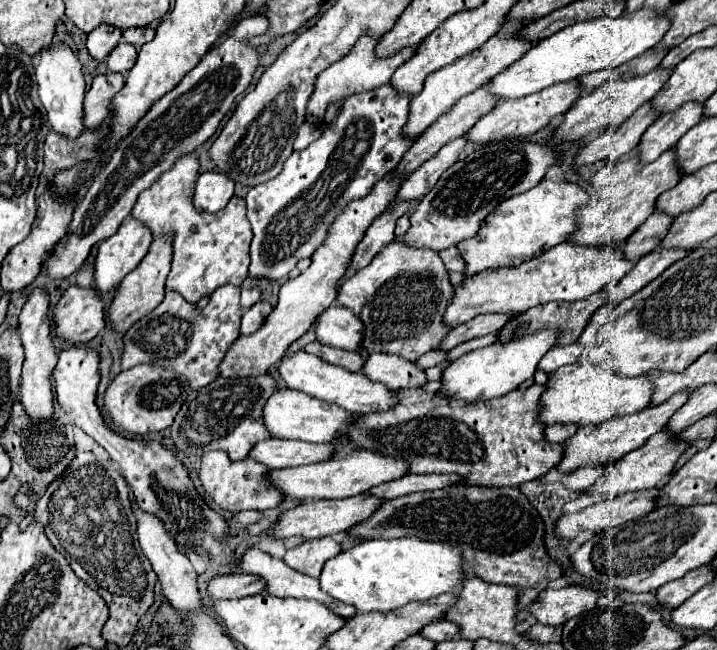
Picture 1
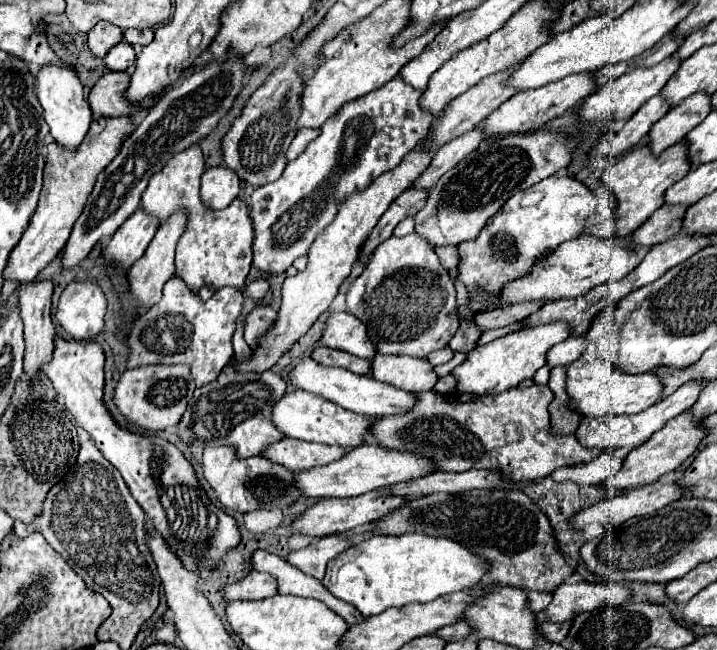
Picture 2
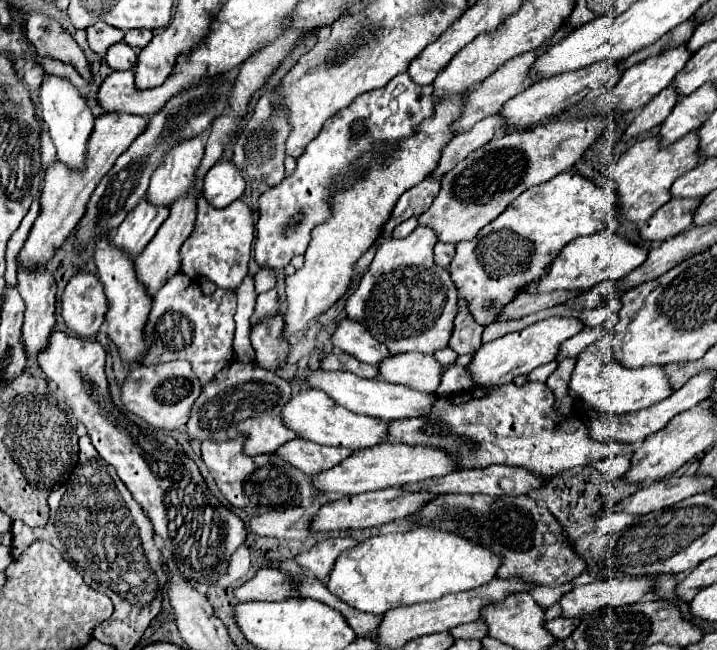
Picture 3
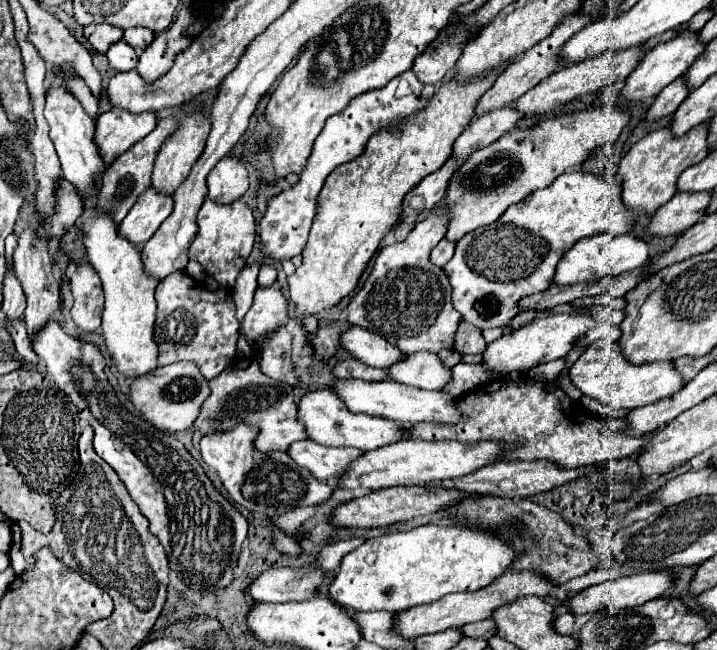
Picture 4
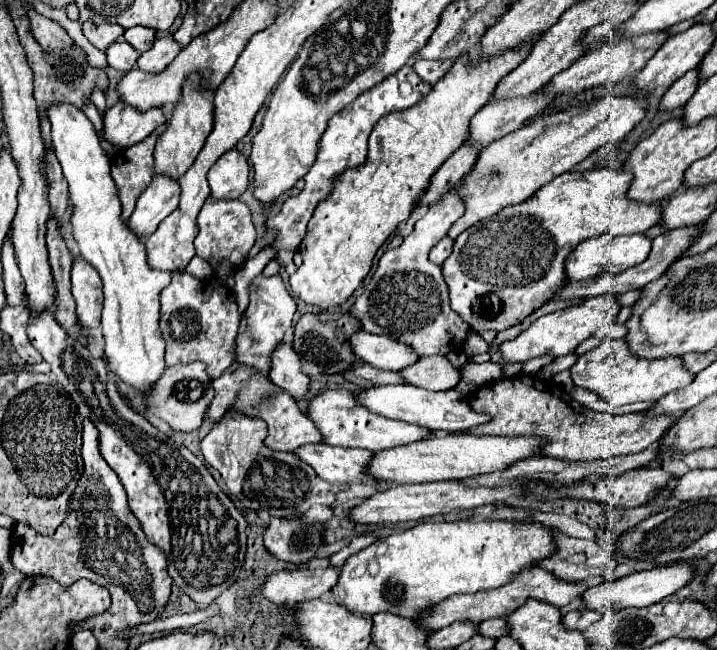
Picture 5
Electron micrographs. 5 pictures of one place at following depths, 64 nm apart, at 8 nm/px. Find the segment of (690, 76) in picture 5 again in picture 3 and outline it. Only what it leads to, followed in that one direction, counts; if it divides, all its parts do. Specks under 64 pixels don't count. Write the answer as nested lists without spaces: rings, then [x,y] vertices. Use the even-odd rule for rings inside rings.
[[[666,88],[660,94],[656,94],[638,114],[636,118],[630,122],[630,126],[624,130],[622,134],[622,142],[630,142],[634,136],[638,136],[640,132],[648,132],[650,128],[658,126],[664,122],[664,118],[672,112],[676,104],[676,92],[674,88]]]

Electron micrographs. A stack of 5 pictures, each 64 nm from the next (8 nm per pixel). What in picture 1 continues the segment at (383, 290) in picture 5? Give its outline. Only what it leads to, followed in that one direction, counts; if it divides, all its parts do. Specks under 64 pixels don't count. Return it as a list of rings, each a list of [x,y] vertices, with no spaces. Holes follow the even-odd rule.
[[[398,240],[380,250],[376,258],[348,278],[338,292],[338,302],[366,324],[360,354],[366,356],[382,348],[384,354],[396,354],[412,362],[436,348],[450,330],[442,324],[442,314],[450,298],[452,284],[440,256],[420,248],[404,248]]]

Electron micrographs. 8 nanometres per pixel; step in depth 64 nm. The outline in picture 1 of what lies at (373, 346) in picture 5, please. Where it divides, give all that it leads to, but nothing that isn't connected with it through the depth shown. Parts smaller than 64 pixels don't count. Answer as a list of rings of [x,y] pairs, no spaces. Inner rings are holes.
[[[328,306],[314,320],[316,342],[328,344],[334,348],[356,350],[360,346],[362,322],[354,316],[352,310],[344,306]]]

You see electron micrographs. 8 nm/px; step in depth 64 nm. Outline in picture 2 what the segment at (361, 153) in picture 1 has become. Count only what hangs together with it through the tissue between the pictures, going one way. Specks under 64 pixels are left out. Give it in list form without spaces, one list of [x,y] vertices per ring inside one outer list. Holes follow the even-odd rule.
[[[398,76],[384,84],[382,88],[368,92],[340,108],[336,116],[328,118],[324,126],[320,128],[320,136],[308,144],[308,148],[294,160],[286,164],[284,174],[276,182],[268,182],[260,188],[256,188],[250,196],[250,218],[254,224],[254,244],[252,244],[252,266],[260,272],[268,274],[284,274],[292,262],[300,256],[308,256],[308,250],[316,236],[334,220],[340,204],[350,196],[352,192],[366,188],[376,176],[396,168],[402,158],[428,134],[428,128],[432,120],[420,120],[420,106],[416,100],[420,98],[420,92],[414,88],[408,88]],[[318,192],[330,192],[328,198],[314,198],[314,202],[300,202],[312,194]]]

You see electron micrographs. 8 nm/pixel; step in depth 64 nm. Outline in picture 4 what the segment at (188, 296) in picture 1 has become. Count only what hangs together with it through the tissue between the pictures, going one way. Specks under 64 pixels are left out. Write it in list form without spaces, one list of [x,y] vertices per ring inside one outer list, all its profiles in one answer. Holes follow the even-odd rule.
[[[188,112],[188,116],[184,116],[180,128],[168,138],[168,142],[164,142],[164,146],[158,152],[158,158],[154,164],[154,174],[152,174],[152,188],[156,188],[162,194],[172,196],[176,192],[176,188],[188,178],[192,166],[200,158],[208,132],[210,132],[208,118],[202,112]],[[204,200],[198,213],[197,225],[198,234],[188,248],[188,258],[196,260],[204,268],[204,272],[208,276],[214,276],[214,280],[222,288],[232,288],[242,268],[246,268],[246,260],[254,246],[256,222],[252,210],[242,200],[236,200],[228,206],[220,206],[214,204],[212,200]]]

